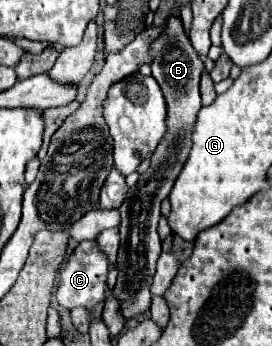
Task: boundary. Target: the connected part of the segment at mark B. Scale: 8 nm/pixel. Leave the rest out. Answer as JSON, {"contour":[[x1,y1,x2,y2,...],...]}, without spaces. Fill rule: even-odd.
{"contour":[[167,19,167,29,161,33,161,37,153,43,151,55,155,57,151,69,153,77,159,83,165,103,167,103,167,135,159,141,159,147,151,155,149,171,139,175,139,181,135,187,129,189,127,199,119,207,121,211,121,247,119,247,119,279,113,289,113,295,121,301,121,311,127,321,133,321,141,317,145,311,149,311,151,305,151,279,155,275,155,263,161,255,161,241,157,235,157,221,161,217,159,205,169,195,179,171,183,169,183,163,187,161,187,155,191,151,191,131,197,123,197,113,201,109,201,95,199,95,199,77,203,71,203,63,197,57,195,49,191,47,191,41,183,29,181,19]]}

